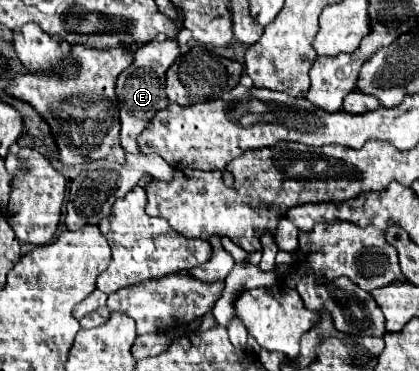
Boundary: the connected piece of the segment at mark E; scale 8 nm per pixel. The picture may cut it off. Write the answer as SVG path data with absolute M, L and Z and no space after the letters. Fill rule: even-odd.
M175 39L153 41L145 47L139 47L133 55L133 63L117 77L115 93L119 103L119 117L121 117L121 147L127 153L141 153L137 137L143 129L149 127L151 119L169 107L169 99L165 93L165 73L179 57L179 43Z

